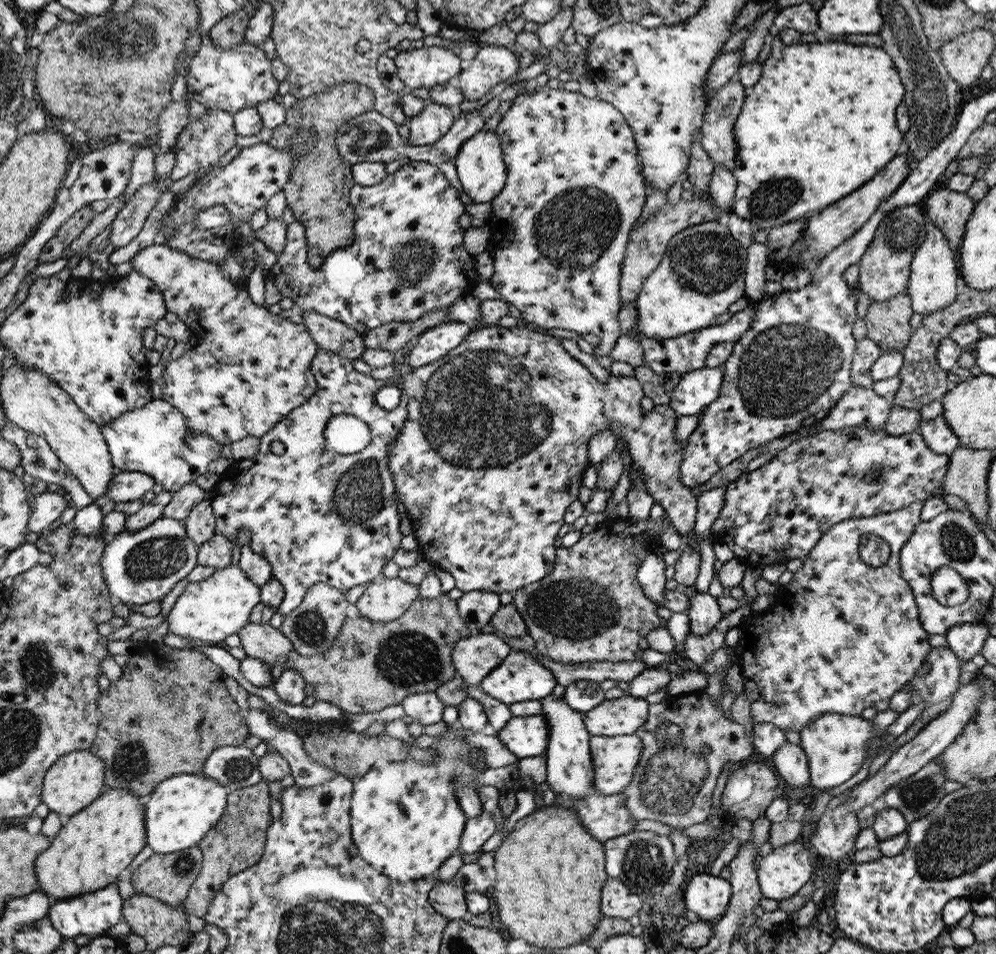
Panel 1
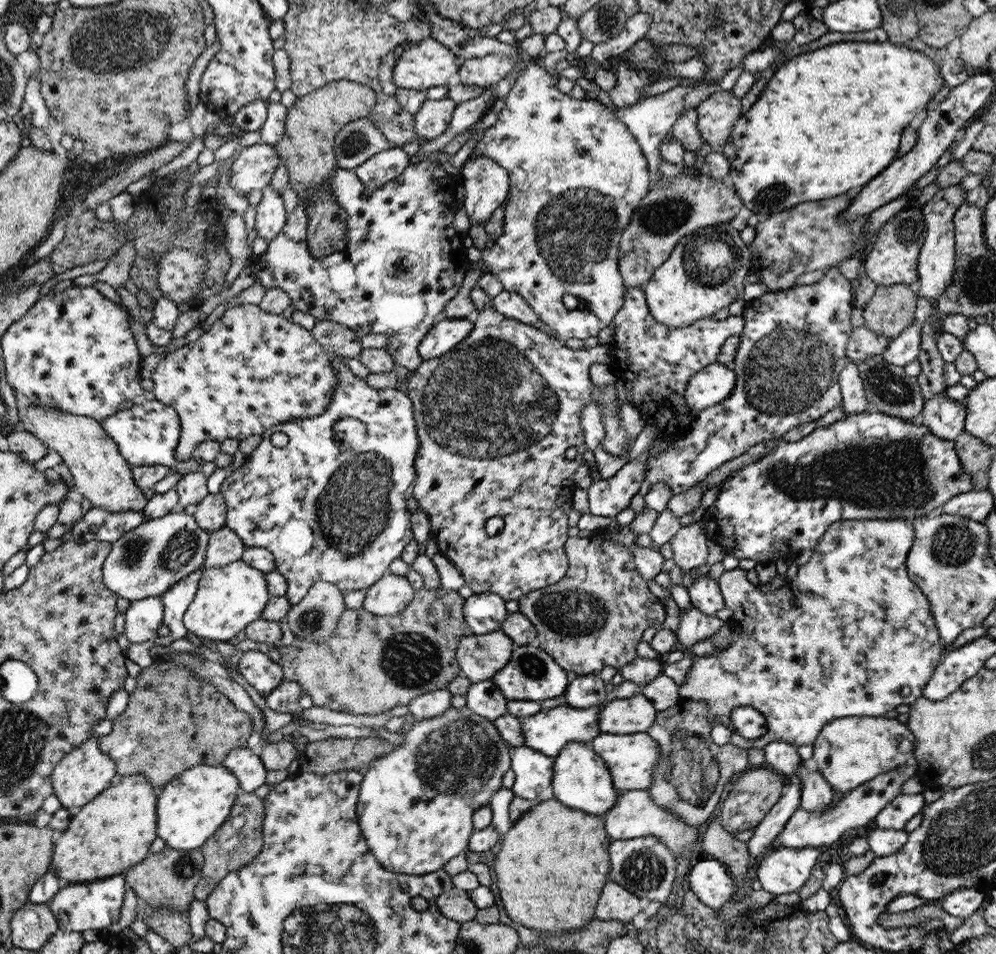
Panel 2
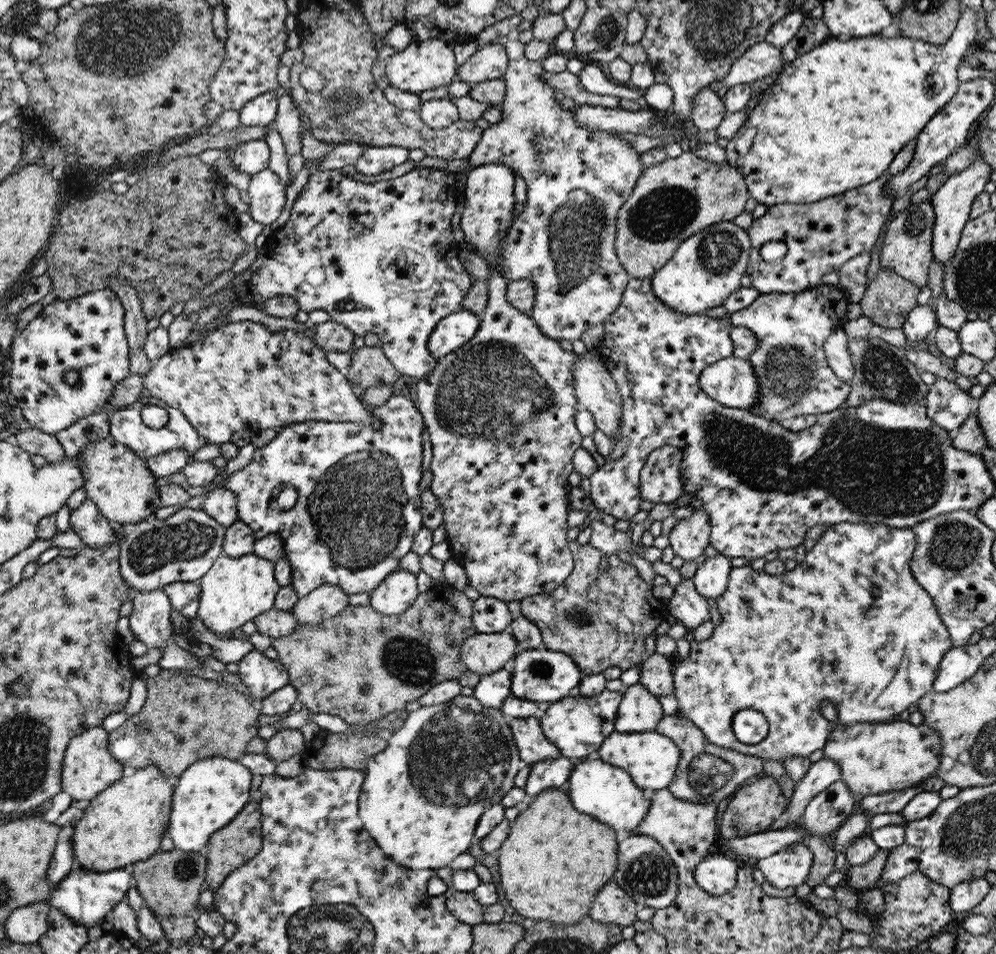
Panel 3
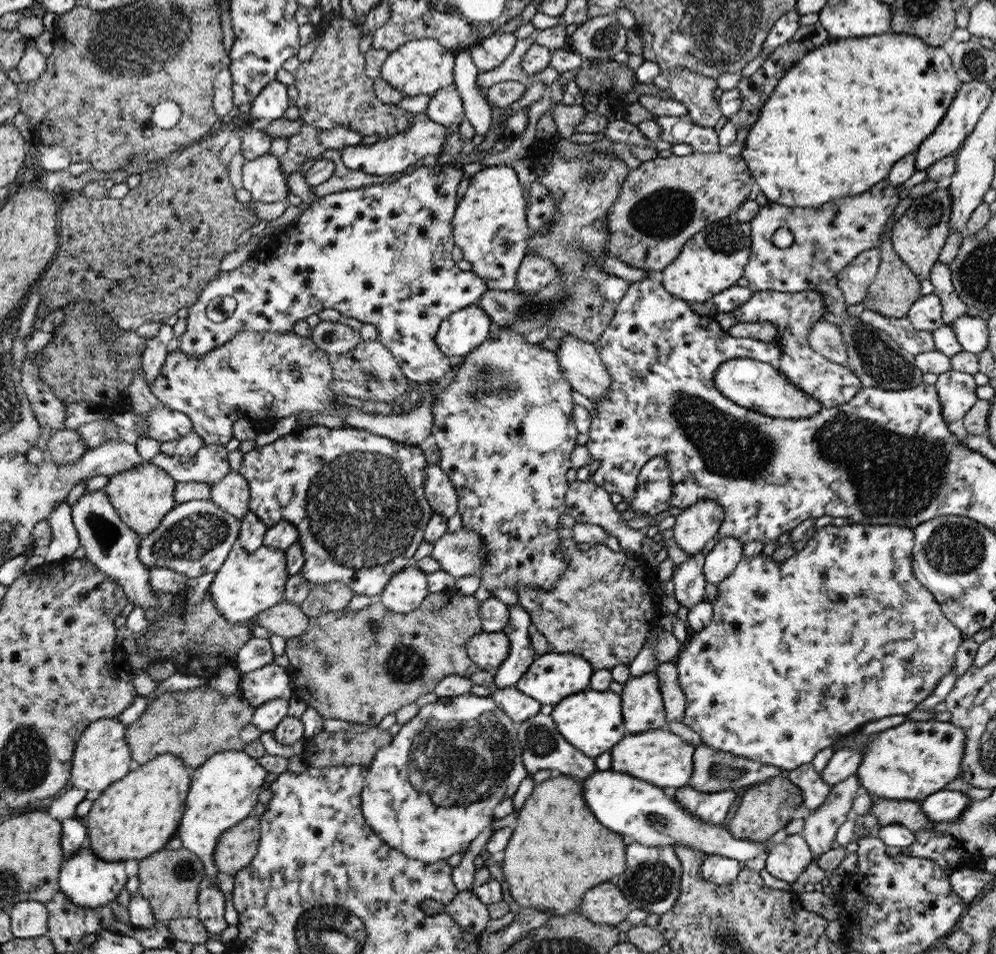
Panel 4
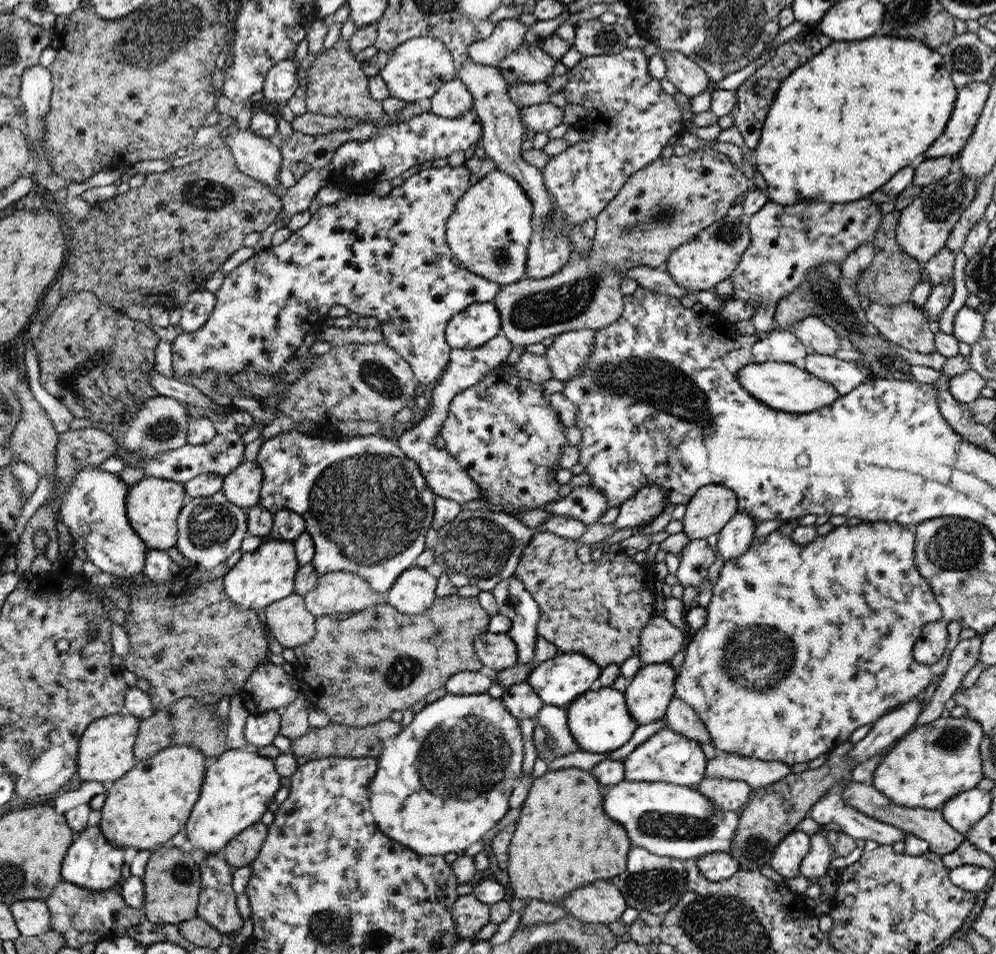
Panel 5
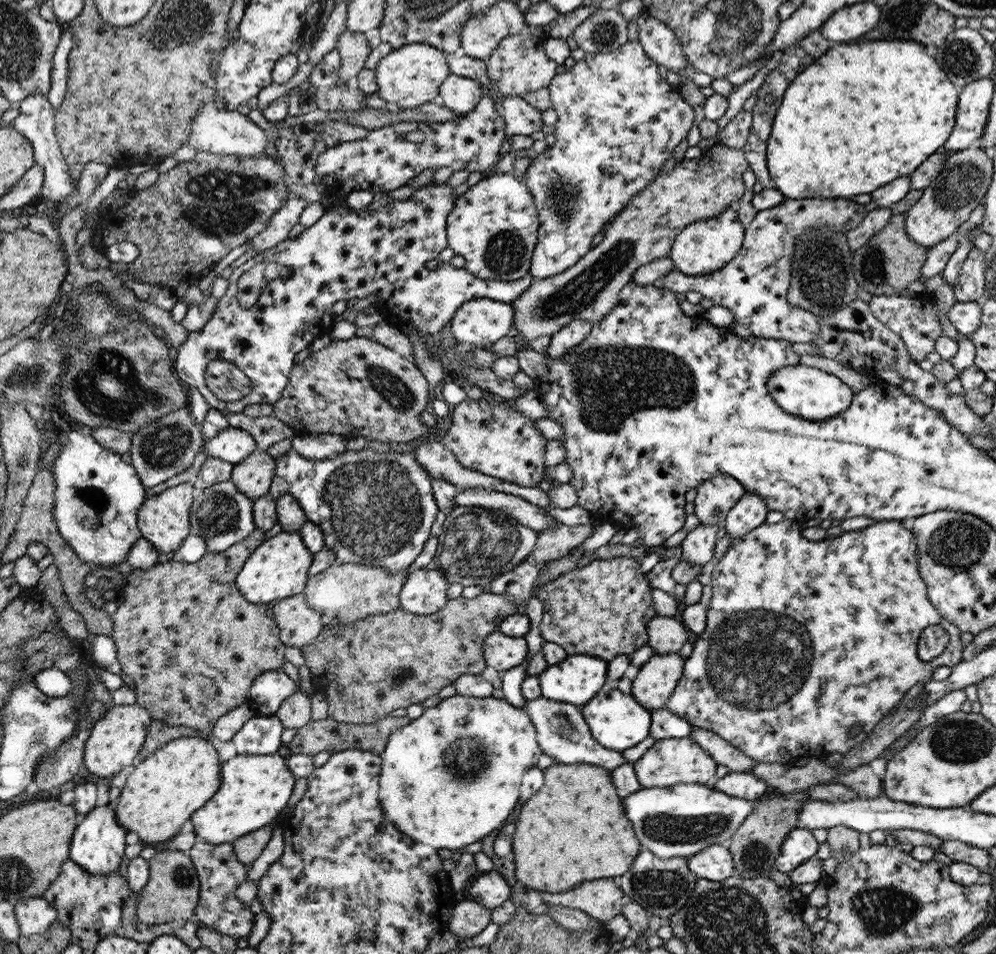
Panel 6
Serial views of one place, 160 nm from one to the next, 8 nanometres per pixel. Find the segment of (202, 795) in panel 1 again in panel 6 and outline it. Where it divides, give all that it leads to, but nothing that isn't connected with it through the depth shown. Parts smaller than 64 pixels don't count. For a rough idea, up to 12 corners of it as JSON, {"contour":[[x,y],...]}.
{"contour":[[237,755],[193,814],[194,832],[225,844],[287,807],[287,758]]}

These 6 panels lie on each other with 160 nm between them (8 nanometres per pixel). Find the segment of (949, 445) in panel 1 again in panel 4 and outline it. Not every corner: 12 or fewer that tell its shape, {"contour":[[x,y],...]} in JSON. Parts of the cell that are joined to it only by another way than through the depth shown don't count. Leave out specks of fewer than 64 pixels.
{"contour":[[950,370],[935,386],[943,419],[960,420],[979,400],[973,375]]}

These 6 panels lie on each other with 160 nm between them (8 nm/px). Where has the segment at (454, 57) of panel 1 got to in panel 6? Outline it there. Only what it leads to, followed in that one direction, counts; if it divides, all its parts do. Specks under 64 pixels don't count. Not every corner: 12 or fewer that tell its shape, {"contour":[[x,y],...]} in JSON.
{"contour":[[413,42],[373,69],[396,109],[432,102],[452,72],[444,51]]}

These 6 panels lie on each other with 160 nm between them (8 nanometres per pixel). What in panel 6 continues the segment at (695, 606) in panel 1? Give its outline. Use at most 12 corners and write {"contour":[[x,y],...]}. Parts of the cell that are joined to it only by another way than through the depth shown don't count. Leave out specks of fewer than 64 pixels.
{"contour":[[745,492],[723,522],[731,540],[766,520],[761,496]]}

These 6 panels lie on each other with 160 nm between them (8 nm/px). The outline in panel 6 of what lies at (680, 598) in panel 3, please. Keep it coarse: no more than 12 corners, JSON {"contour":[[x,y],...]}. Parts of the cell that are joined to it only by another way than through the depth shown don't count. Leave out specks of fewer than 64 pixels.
{"contour":[[719,524],[688,532],[678,559],[704,566],[714,556]]}

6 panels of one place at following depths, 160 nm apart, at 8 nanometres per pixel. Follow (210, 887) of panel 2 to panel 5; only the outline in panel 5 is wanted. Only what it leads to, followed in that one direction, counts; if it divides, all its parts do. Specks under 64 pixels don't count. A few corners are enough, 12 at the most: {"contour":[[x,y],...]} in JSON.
{"contour":[[261,820],[225,846],[222,857],[235,868],[261,852],[269,827]]}

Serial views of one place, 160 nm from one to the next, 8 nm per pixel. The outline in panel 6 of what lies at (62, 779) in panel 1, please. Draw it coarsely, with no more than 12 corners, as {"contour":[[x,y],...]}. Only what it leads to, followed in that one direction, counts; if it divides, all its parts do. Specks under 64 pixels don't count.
{"contour":[[114,705],[96,719],[86,768],[114,778],[137,762],[154,719]]}

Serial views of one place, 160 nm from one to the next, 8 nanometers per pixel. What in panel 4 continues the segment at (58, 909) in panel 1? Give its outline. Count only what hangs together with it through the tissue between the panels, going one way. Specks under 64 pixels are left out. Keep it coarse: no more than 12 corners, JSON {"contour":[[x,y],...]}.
{"contour":[[89,848],[65,859],[59,890],[82,908],[106,906],[128,880]]}

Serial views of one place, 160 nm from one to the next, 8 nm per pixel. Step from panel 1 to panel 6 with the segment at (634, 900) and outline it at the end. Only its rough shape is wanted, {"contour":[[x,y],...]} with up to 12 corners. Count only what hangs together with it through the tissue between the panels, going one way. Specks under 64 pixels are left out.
{"contour":[[606,878],[564,894],[548,905],[581,910],[602,925],[621,915],[624,891]]}

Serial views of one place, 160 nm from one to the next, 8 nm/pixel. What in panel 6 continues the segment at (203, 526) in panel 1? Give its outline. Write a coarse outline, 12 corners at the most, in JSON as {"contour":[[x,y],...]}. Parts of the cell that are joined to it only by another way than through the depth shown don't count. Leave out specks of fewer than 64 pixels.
{"contour":[[257,446],[231,481],[252,501],[269,492],[275,458]]}

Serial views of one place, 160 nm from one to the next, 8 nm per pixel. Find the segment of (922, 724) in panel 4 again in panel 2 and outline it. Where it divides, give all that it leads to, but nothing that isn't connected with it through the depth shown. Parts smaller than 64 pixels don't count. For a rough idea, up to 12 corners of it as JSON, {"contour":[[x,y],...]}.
{"contour":[[835,718],[812,765],[834,791],[915,758],[898,719]]}

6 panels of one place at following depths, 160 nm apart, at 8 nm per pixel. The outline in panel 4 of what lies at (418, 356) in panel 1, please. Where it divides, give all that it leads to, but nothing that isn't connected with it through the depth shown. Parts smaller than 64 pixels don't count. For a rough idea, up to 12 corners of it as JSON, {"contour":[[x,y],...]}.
{"contour":[[467,306],[442,322],[437,345],[466,356],[489,338],[490,316]]}

